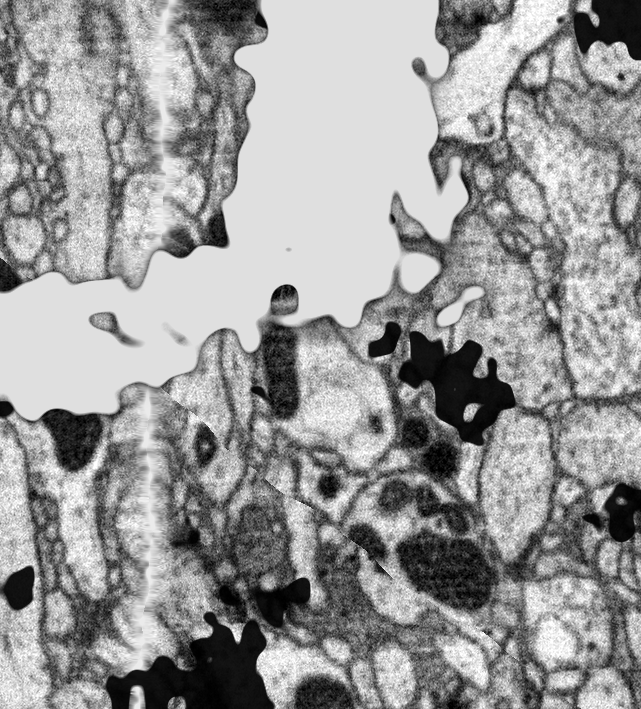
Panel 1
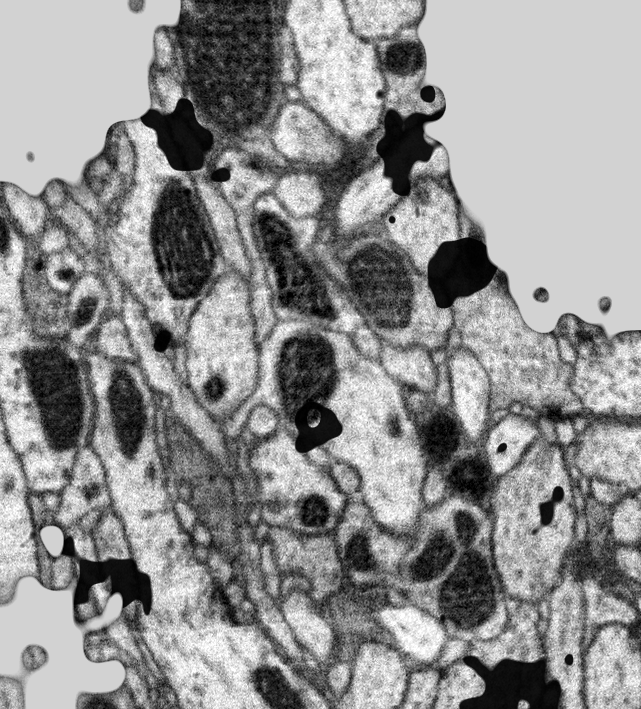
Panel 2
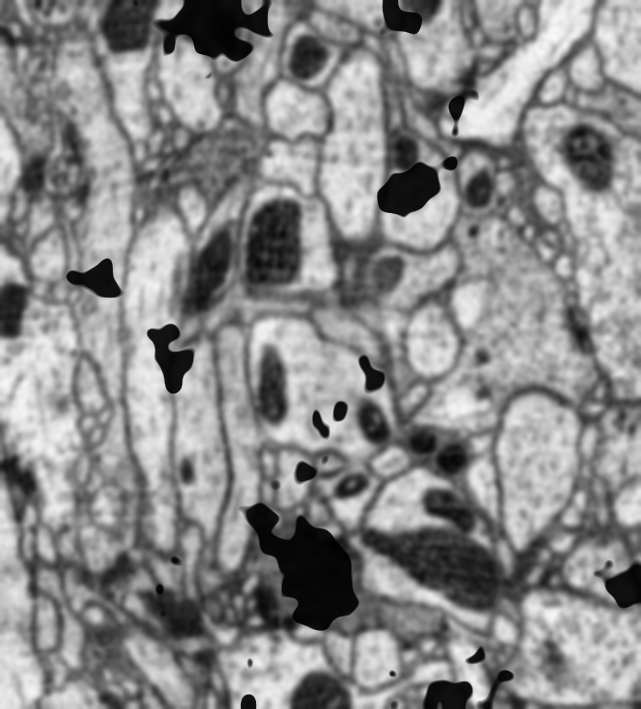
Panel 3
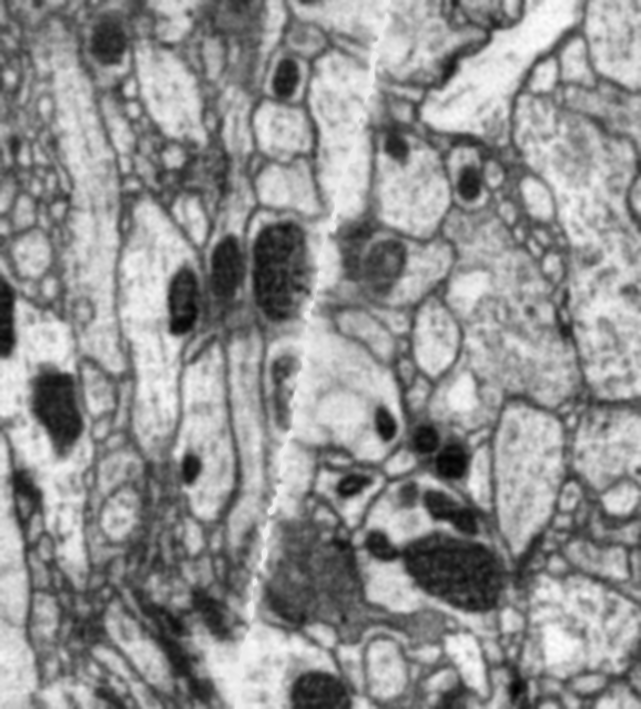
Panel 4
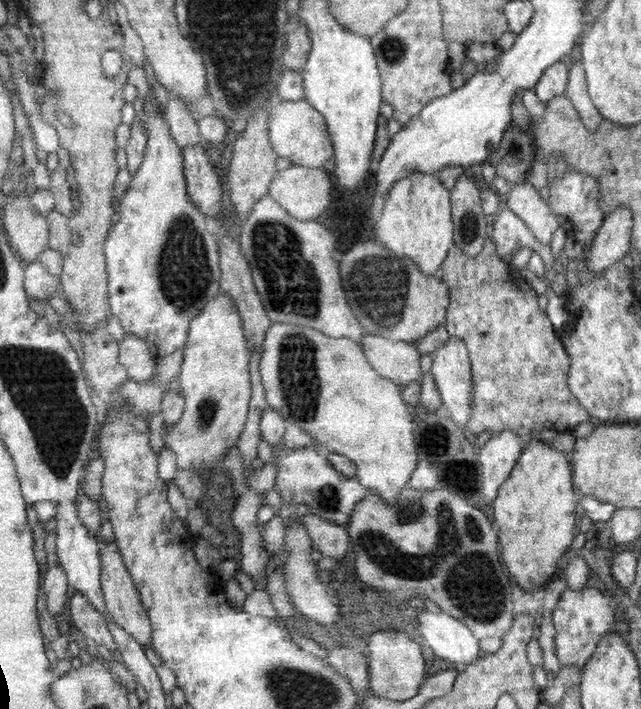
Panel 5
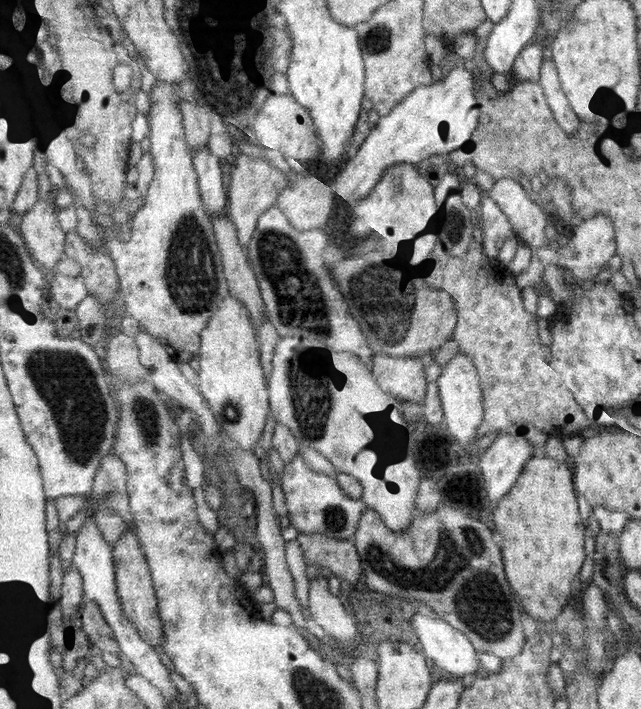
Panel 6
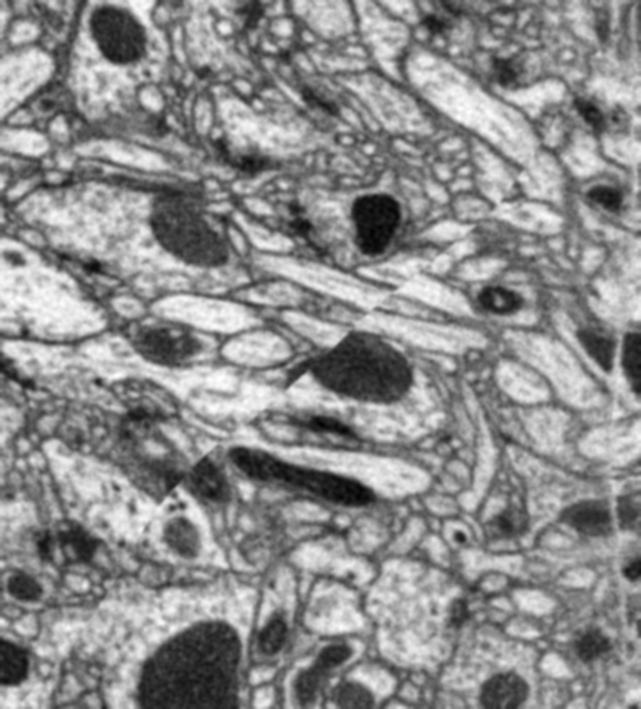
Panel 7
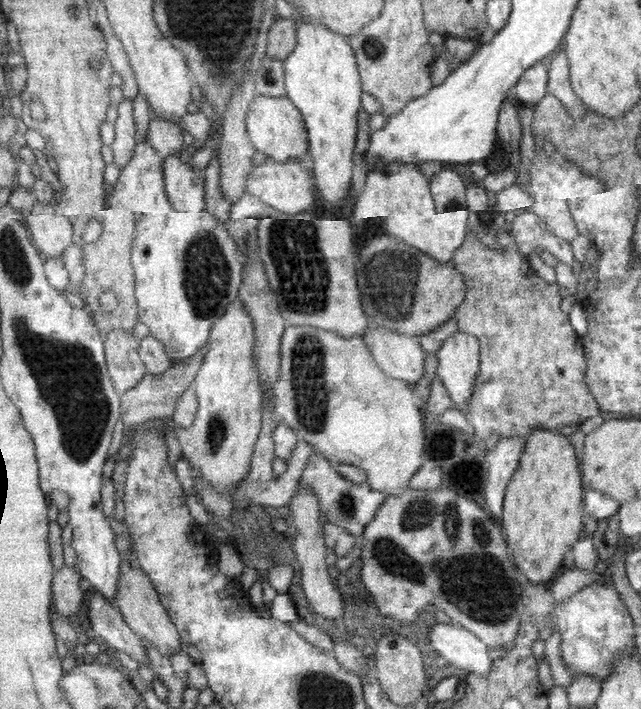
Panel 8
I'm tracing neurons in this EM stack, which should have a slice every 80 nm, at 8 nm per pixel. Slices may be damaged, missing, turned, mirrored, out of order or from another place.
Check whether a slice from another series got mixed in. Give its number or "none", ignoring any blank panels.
7

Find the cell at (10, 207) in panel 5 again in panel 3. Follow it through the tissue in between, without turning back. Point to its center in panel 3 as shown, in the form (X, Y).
(49, 260)

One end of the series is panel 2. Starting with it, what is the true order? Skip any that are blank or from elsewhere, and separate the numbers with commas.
2, 6, 5, 8, 1, 4, 3

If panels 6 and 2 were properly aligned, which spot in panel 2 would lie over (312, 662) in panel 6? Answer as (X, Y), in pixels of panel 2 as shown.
(283, 665)

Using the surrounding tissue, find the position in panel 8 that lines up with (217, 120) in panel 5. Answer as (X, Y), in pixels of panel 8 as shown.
(200, 118)

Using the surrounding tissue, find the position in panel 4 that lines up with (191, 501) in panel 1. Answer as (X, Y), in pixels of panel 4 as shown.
(179, 511)

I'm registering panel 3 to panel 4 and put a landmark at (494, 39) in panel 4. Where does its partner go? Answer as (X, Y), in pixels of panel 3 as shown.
(510, 54)

